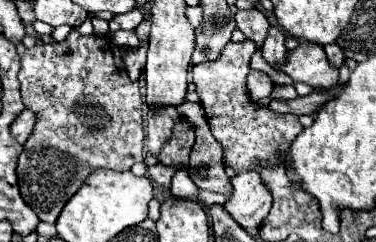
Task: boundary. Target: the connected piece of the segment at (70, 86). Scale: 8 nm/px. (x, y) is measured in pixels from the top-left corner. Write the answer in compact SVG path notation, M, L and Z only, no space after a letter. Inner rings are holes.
M76 30L64 42L26 48L22 42L18 54L22 58L22 70L18 80L22 84L22 102L26 108L38 114L32 136L24 144L24 152L18 160L18 184L24 202L38 214L40 220L54 224L64 204L78 192L90 170L108 168L126 172L136 162L144 160L144 110L138 82L130 82L126 74L120 74L114 66L112 52L108 50L106 36L80 36Z

